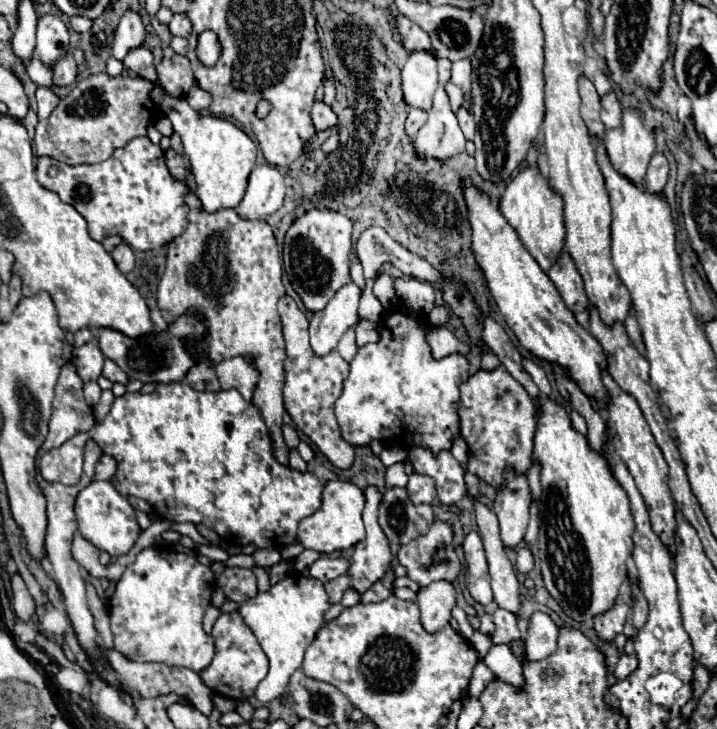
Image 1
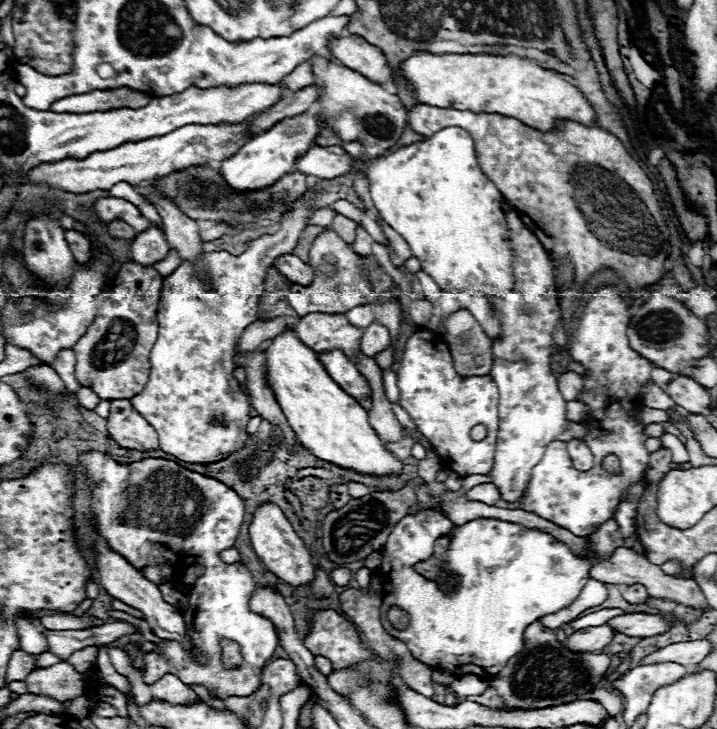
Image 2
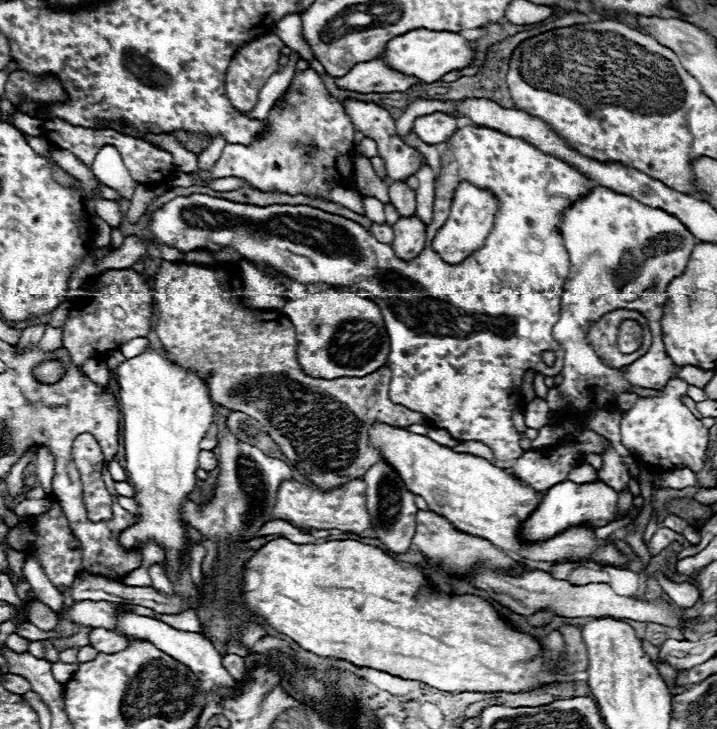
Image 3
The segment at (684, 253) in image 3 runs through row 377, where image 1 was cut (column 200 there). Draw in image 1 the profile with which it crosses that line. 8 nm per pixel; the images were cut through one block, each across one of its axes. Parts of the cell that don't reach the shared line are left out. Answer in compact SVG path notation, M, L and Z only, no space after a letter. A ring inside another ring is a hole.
M168 548L142 550L136 560L126 566L122 578L116 584L114 596L108 600L114 648L134 662L162 662L168 666L186 666L200 674L210 666L214 658L214 638L202 630L202 616L210 606L212 588L214 572L198 558Z

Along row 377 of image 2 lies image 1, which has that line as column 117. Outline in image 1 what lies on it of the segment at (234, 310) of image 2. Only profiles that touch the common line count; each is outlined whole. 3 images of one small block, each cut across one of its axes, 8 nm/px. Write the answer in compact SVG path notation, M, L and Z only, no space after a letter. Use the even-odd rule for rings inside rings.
M148 136L130 140L98 164L68 166L44 156L38 158L36 172L44 188L54 190L62 202L72 204L86 218L88 232L98 242L106 236L120 234L134 250L152 250L172 242L188 226L188 206L184 204L186 182L172 178L162 148L152 144ZM52 166L58 168L56 176L48 174Z

